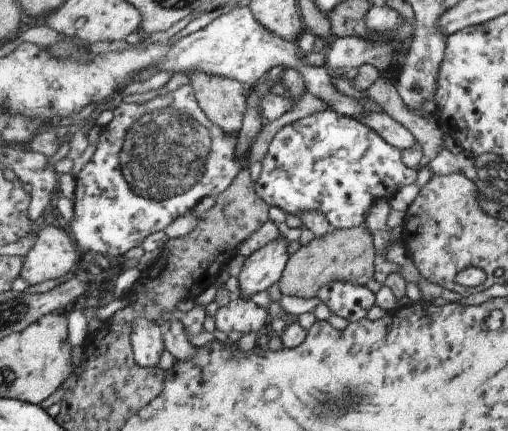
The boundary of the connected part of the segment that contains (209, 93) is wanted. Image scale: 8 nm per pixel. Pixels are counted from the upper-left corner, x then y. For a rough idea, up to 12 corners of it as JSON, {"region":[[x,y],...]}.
{"region":[[190,71],[200,105],[224,129],[238,133],[244,85]]}

